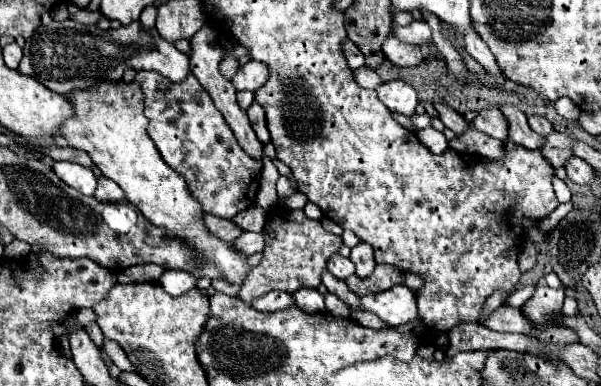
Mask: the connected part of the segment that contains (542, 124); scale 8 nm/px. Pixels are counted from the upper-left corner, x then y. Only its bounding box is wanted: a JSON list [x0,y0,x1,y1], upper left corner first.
[528,116,554,136]

